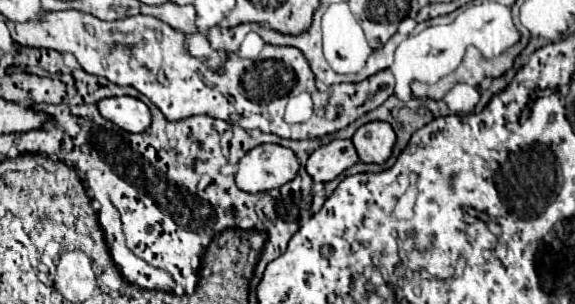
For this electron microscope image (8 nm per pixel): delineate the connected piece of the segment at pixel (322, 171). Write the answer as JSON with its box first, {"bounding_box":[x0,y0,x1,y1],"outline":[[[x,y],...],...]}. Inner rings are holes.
{"bounding_box":[307,140,357,182],"outline":[[[333,140],[317,148],[307,160],[307,174],[315,182],[329,182],[337,178],[343,170],[351,168],[357,162],[357,152],[351,140]]]}

